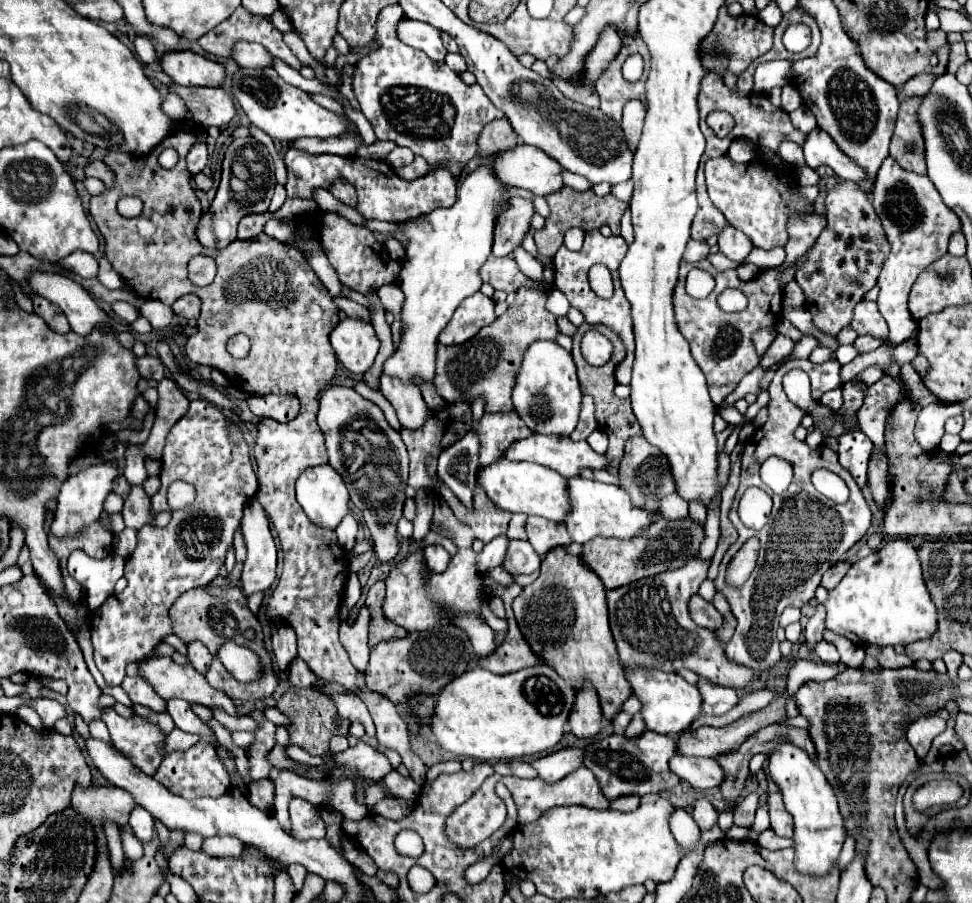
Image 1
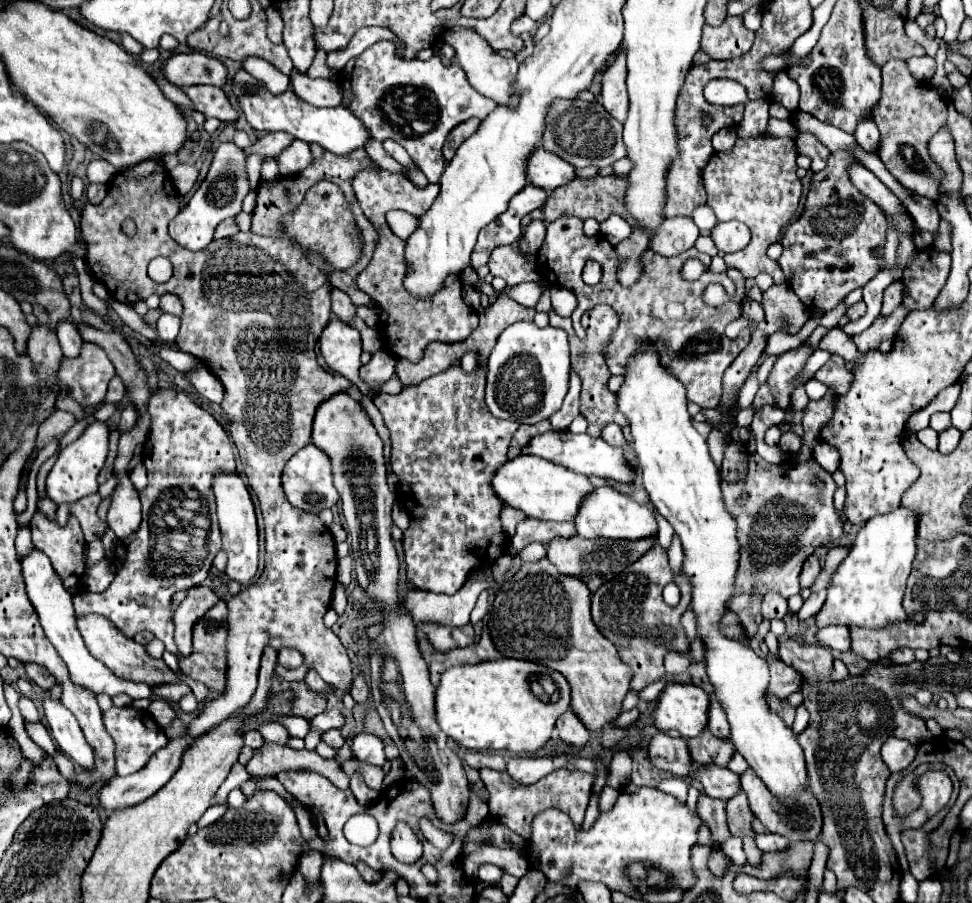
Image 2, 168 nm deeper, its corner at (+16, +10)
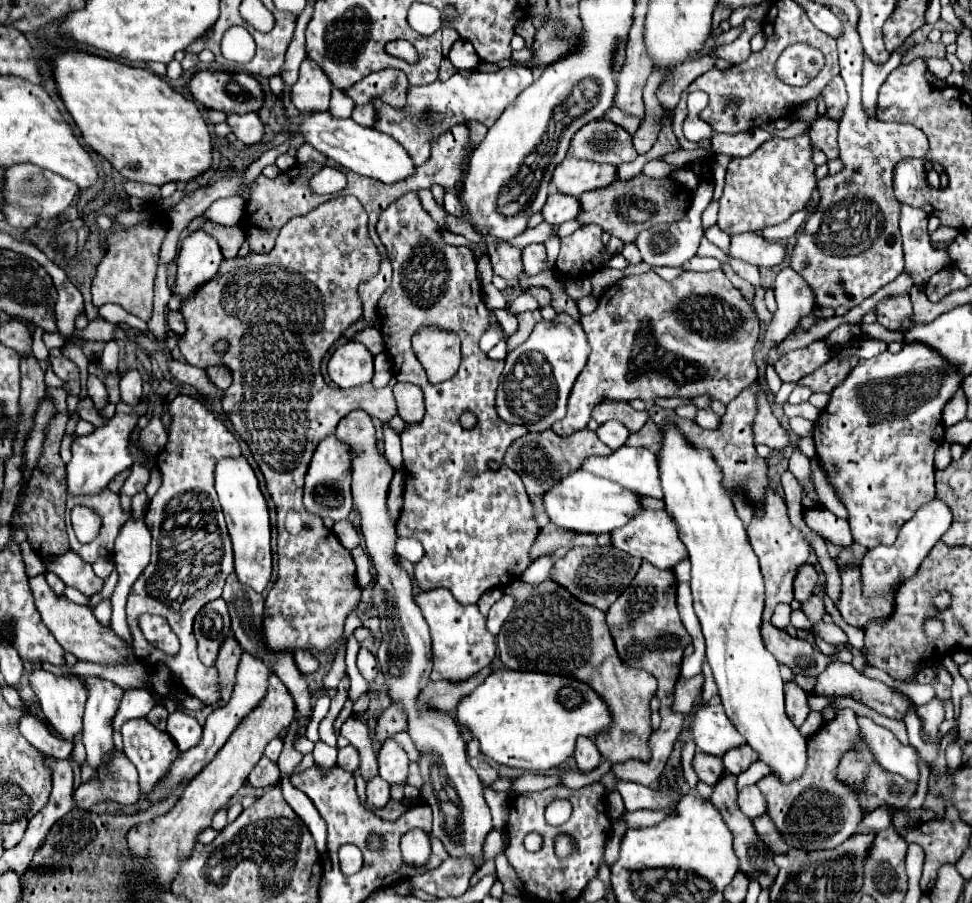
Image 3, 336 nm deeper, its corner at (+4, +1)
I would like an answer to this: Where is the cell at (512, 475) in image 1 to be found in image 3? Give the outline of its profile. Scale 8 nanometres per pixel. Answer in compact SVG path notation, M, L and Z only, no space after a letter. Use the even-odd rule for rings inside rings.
M576 471L544 495L544 507L550 521L564 529L580 533L612 533L612 529L626 525L642 509L642 497L614 481L600 479L594 473Z

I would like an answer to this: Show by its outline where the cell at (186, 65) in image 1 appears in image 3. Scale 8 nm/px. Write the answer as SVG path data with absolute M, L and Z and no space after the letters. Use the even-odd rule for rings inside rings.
M198 71L190 83L188 89L194 97L194 101L202 103L206 109L222 111L222 113L256 113L264 107L264 87L260 81L248 73L226 73L226 71Z

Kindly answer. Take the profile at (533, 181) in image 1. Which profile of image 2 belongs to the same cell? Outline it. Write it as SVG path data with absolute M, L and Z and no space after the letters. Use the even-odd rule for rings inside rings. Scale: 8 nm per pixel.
M538 146L526 160L526 180L550 192L574 180L574 168L570 164L564 164L560 156L552 156Z

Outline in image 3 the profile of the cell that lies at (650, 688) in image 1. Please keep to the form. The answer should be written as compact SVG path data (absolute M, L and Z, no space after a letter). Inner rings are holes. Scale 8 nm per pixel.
M722 705L700 707L694 717L694 739L702 753L722 757L726 751L746 745L744 737L726 717Z

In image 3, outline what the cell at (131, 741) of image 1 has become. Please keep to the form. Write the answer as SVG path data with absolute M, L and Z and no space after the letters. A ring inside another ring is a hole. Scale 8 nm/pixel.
M130 719L122 725L120 732L124 737L124 753L140 773L140 789L142 789L142 793L150 793L156 787L156 783L168 775L170 765L180 755L180 751L176 747L176 743L172 741L172 737L168 737L168 733L158 731L146 719Z

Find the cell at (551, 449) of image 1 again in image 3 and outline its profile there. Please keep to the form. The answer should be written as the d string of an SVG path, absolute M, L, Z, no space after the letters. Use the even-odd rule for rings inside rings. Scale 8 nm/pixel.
M620 447L610 457L590 457L588 461L584 461L582 469L598 477L616 481L644 497L664 497L660 487L658 455L648 449Z

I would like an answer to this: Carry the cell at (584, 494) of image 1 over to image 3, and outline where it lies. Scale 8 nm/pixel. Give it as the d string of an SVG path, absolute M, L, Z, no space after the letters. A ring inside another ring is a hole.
M644 509L644 513L640 513L640 517L634 517L628 525L624 525L612 533L612 545L618 547L620 551L626 551L632 557L652 563L658 569L674 569L682 559L688 557L686 547L678 537L678 529L666 511Z

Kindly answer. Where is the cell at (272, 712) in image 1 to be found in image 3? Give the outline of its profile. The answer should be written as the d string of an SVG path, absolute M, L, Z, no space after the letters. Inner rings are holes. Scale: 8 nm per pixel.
M318 741L318 743L316 743L314 765L318 767L318 771L320 771L322 775L326 775L332 767L336 767L336 747L328 747L326 743Z

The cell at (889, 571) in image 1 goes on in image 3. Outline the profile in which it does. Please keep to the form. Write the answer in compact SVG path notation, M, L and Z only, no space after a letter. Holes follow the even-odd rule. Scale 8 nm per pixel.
M930 501L926 505L922 505L914 517L904 523L904 527L900 529L898 533L898 539L894 545L886 547L886 545L878 545L874 549L868 549L864 559L862 559L862 583L864 583L864 595L868 597L880 597L884 593L890 593L894 591L904 579L912 577L918 567L920 567L920 561L926 559L926 555L930 553L930 549L940 541L940 537L948 531L952 523L952 513L950 513L950 507L944 503L944 501Z

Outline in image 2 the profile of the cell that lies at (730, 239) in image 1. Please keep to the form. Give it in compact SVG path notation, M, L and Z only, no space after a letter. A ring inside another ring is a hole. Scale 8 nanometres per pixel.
M718 222L710 236L712 236L716 248L724 254L738 252L750 242L748 226L740 224L740 222Z

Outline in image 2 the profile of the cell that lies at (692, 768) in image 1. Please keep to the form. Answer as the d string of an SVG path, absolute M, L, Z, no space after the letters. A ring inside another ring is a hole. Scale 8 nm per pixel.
M692 762L688 778L700 782L708 796L720 800L730 800L740 790L740 776L718 764Z

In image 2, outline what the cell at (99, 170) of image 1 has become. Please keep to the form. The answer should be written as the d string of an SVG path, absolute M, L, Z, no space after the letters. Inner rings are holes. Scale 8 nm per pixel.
M92 160L86 168L86 178L88 182L94 182L94 184L108 184L108 180L112 180L112 176L116 174L116 168L106 160Z

